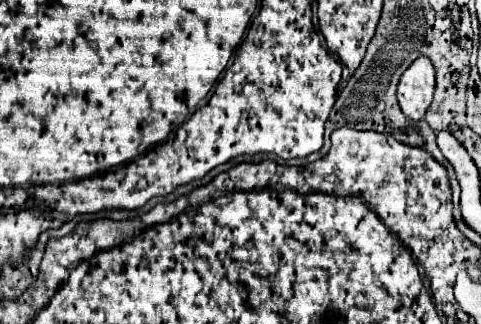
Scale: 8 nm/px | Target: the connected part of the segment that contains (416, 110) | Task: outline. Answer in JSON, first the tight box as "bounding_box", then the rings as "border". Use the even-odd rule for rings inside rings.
{"bounding_box":[398,57,434,121],"border":[[[418,57],[400,77],[398,101],[402,113],[418,121],[424,117],[432,103],[434,93],[434,67],[428,57]]]}

